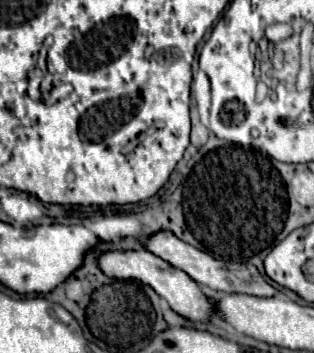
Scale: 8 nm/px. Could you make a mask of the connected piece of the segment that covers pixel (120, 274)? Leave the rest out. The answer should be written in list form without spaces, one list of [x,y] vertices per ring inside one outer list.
[[[108,250],[108,252],[102,252],[98,256],[98,268],[108,278],[140,280],[140,282],[152,286],[162,298],[168,300],[172,310],[184,318],[190,318],[190,320],[212,318],[212,312],[208,312],[208,300],[204,300],[204,292],[198,288],[198,284],[190,276],[184,276],[184,272],[180,272],[178,268],[172,268],[168,262],[160,260],[158,256],[152,256],[152,252],[148,252],[148,250]]]

